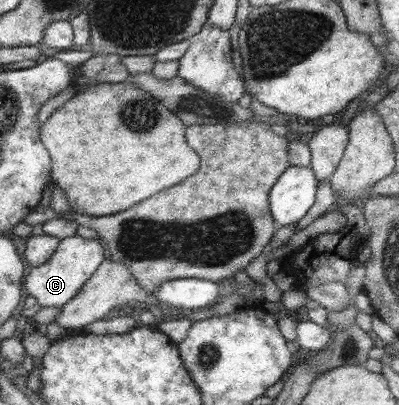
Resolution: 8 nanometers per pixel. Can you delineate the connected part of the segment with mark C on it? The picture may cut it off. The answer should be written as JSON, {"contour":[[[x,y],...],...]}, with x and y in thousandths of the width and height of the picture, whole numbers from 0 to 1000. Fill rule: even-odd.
{"contour":[[[201,580],[168,588],[118,652],[85,659],[65,686],[68,728],[85,731],[108,758],[160,760],[206,721],[271,637],[271,615],[256,593],[218,590]]]}

